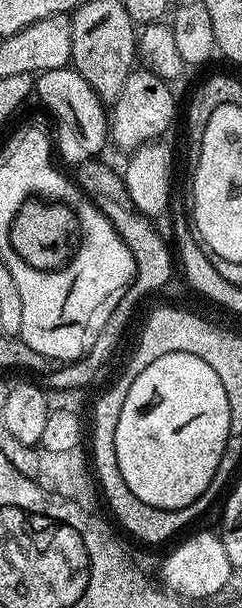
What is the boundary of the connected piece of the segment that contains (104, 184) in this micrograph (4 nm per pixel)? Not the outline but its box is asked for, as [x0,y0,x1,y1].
[48,158,175,390]

